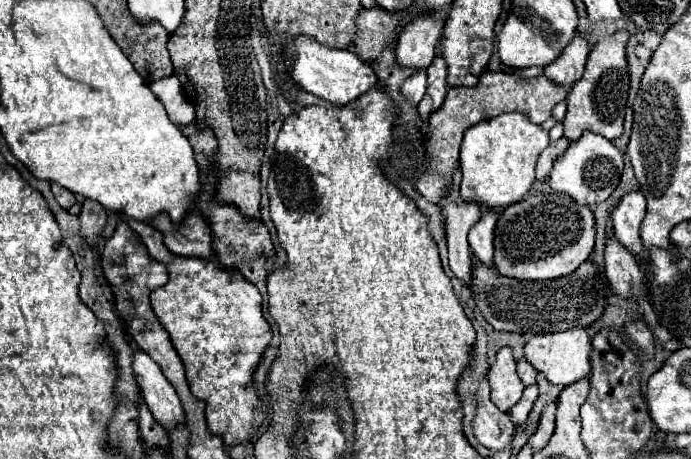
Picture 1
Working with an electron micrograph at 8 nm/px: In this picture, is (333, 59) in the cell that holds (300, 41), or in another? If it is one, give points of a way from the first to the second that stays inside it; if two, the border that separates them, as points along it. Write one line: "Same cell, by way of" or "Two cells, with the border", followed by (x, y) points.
Same cell, by way of (317, 54)

